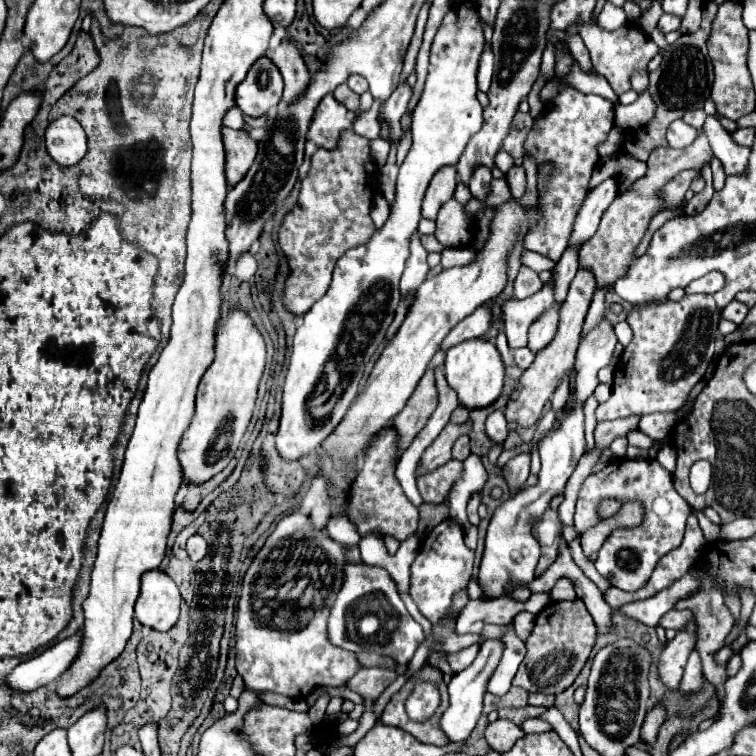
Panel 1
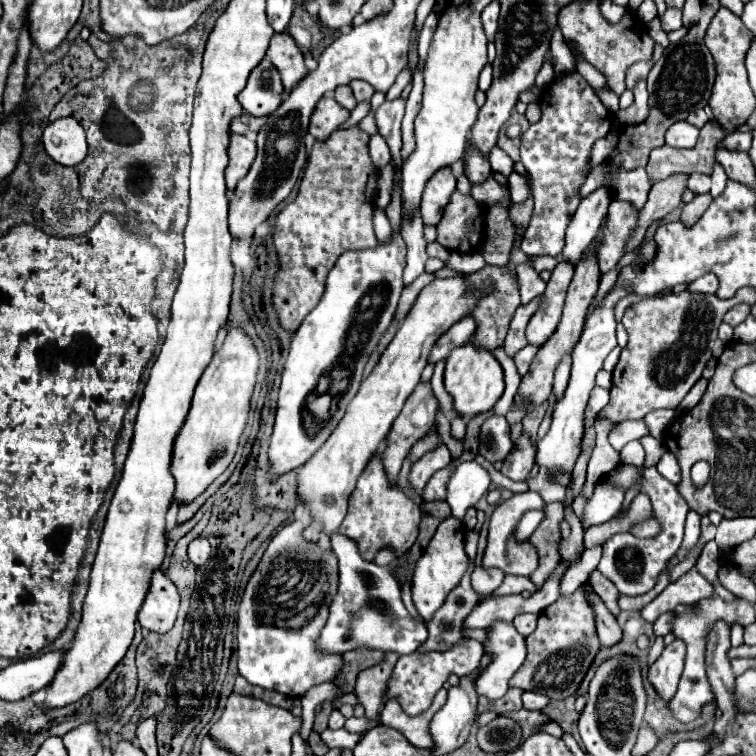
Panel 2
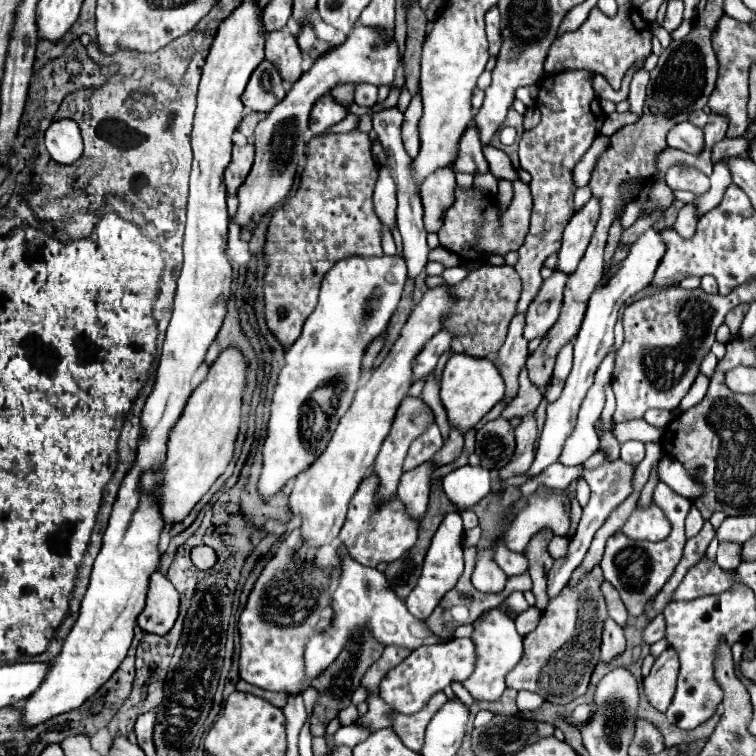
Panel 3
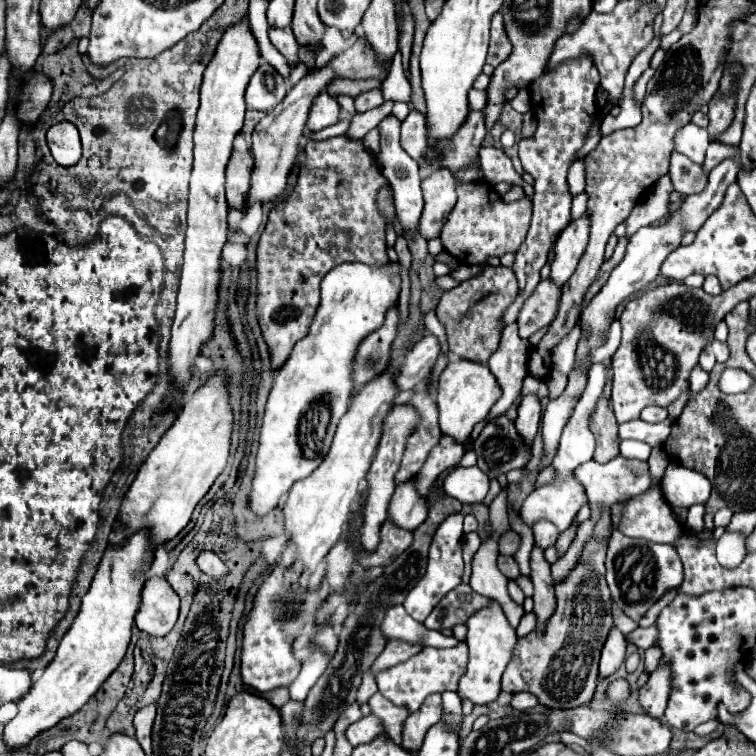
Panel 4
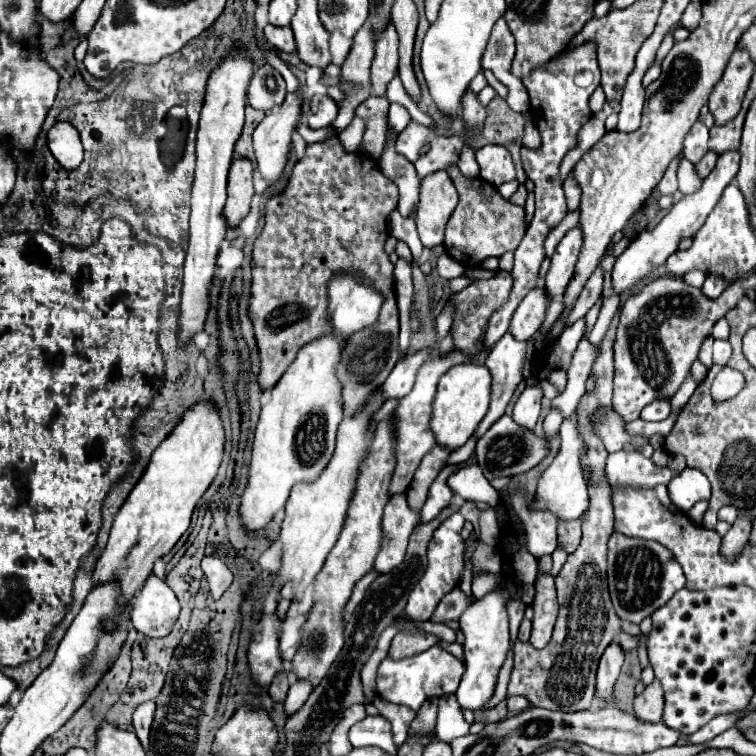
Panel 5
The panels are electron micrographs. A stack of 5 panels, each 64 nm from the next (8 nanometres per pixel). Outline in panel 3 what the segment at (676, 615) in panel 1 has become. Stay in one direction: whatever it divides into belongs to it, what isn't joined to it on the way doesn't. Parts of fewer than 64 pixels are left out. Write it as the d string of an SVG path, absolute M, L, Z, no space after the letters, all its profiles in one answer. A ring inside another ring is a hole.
M658 614L646 628L644 628L644 632L642 632L642 642L644 644L654 644L654 642L658 642L658 640L662 640L664 638L664 616L662 614Z

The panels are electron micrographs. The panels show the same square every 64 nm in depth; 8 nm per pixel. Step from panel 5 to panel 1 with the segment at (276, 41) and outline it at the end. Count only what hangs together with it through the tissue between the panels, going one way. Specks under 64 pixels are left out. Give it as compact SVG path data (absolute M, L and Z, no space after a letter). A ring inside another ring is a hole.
M284 40L278 48L268 52L268 58L278 66L284 78L284 98L282 100L284 102L296 100L304 92L310 80L310 72L304 64L300 50L290 40Z

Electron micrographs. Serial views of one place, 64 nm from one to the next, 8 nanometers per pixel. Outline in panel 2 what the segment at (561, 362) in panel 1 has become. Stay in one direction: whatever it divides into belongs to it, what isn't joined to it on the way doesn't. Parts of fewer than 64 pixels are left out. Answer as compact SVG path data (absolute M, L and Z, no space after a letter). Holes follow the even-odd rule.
M602 232L596 234L596 238L592 240L586 256L578 262L578 266L574 268L574 278L568 286L568 292L566 292L566 304L564 304L564 312L562 312L562 320L558 324L558 328L554 330L554 334L540 346L540 350L536 352L536 356L532 358L532 364L530 364L530 370L528 374L524 376L522 384L520 384L520 390L518 390L518 396L516 396L516 402L520 402L524 396L528 396L528 400L532 400L532 410L536 406L540 406L544 400L548 400L550 392L552 392L552 382L554 382L554 370L556 370L556 364L560 360L560 356L564 356L564 352L572 352L572 348L576 346L576 340L580 340L580 328L584 326L584 320L588 316L588 310L590 310L590 302L592 298L596 296L596 290L598 290L598 282L600 282L600 266L598 266L598 260L596 260L596 248L600 246L602 242Z

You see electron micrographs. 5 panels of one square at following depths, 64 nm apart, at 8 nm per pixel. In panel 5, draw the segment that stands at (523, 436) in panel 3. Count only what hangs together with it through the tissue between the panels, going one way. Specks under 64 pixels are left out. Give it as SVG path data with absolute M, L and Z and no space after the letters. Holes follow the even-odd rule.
M536 382L532 386L526 386L524 392L516 400L512 418L520 426L524 426L524 428L534 428L536 420L540 416L540 400L542 400L542 388L540 388L540 384Z

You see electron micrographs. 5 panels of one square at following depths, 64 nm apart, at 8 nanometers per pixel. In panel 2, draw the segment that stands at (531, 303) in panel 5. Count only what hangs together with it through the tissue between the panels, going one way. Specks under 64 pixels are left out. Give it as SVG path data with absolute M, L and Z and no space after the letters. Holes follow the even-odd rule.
M560 262L554 268L544 294L540 296L542 302L526 326L526 338L530 344L536 344L536 346L544 344L548 340L548 336L552 336L552 332L556 330L560 316L562 316L566 290L572 280L572 272L574 272L574 268L564 262Z

